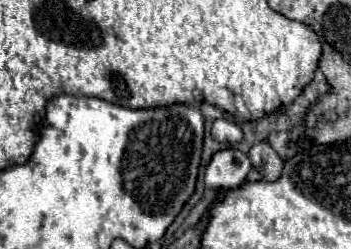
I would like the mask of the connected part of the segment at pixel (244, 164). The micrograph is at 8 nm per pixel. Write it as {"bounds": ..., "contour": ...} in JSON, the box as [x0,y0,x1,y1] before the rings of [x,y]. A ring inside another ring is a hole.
{"bounds":[205,149,253,191],"contour":[[[225,149],[213,155],[205,171],[205,185],[211,191],[231,191],[247,181],[247,173],[253,169],[249,157],[237,149]]]}

